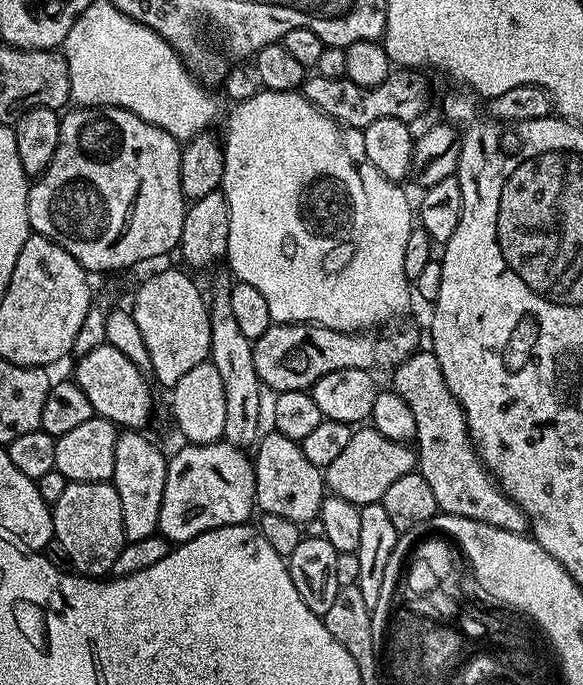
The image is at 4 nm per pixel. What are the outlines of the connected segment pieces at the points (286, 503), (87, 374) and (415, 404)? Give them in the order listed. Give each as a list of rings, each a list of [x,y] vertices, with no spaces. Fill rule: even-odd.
[[[275,430],[269,432],[269,436],[261,435],[254,452],[256,508],[261,513],[278,514],[278,518],[290,518],[290,522],[304,526],[320,515],[326,495],[323,471],[306,458],[297,441]]]
[[[106,342],[100,344],[94,350],[90,350],[84,356],[75,361],[76,373],[74,379],[76,385],[90,398],[90,406],[93,413],[105,416],[112,424],[124,430],[147,429],[148,419],[152,416],[152,392],[148,389],[149,377],[126,358],[126,354],[114,350]]]
[[[418,350],[415,355],[391,369],[390,376],[392,376],[391,391],[406,398],[410,411],[414,413],[416,423],[414,444],[418,449],[418,470],[422,478],[426,478],[430,490],[434,490],[434,498],[438,502],[440,512],[445,516],[470,518],[486,526],[498,526],[498,530],[510,530],[510,534],[527,533],[529,527],[526,514],[509,496],[505,496],[504,491],[496,483],[495,476],[485,468],[484,461],[481,460],[480,453],[476,450],[476,443],[472,441],[466,414],[458,398],[450,394],[450,386],[446,386],[446,378],[442,376],[442,366],[438,366],[438,358],[435,354],[431,350]]]

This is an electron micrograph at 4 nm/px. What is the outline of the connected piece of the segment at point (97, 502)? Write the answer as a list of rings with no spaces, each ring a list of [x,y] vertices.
[[[69,482],[58,502],[51,505],[51,510],[54,538],[62,542],[63,549],[70,556],[72,568],[81,576],[107,577],[126,543],[122,526],[122,501],[118,498],[116,487],[111,482]]]

